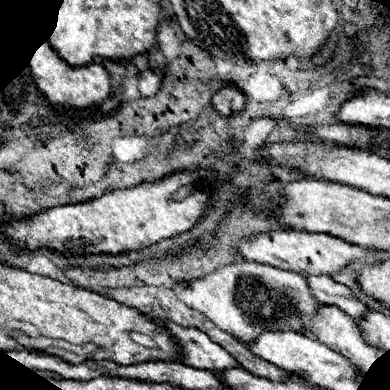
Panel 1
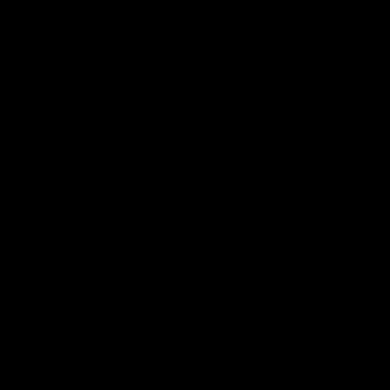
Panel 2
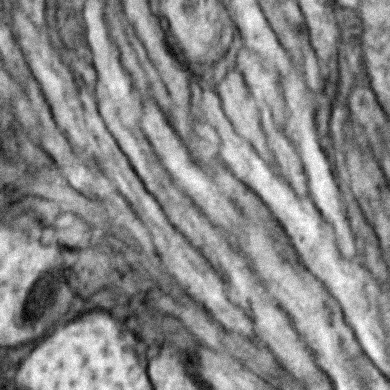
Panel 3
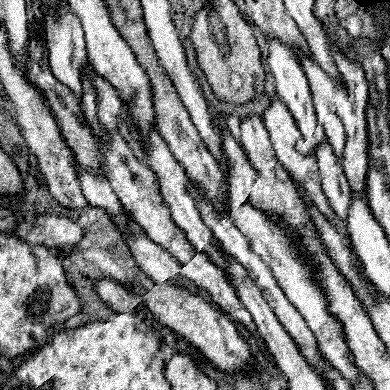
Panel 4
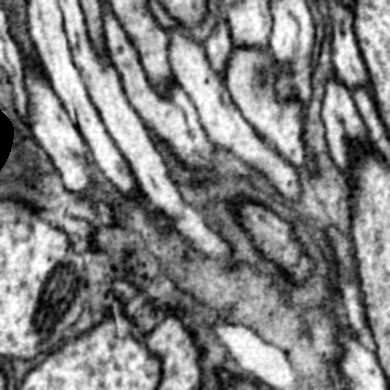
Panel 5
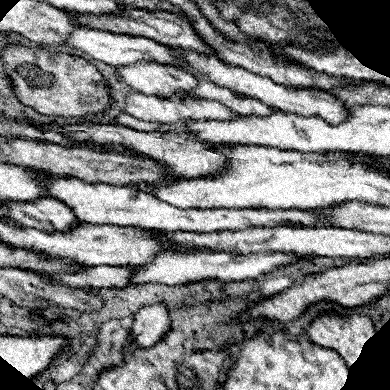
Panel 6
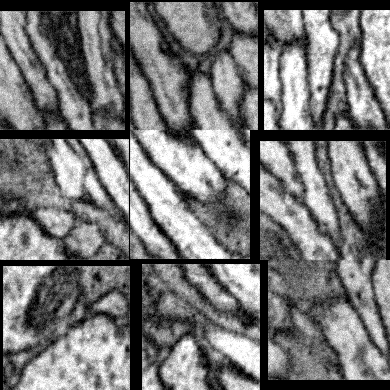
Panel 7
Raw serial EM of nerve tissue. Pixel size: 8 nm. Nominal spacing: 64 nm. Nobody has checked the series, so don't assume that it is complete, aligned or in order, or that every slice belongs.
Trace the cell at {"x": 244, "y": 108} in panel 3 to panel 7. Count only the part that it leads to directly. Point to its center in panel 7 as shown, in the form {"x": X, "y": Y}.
{"x": 228, "y": 85}

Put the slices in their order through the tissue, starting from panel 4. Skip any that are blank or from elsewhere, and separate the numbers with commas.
4, 6, 3, 7, 5, 1

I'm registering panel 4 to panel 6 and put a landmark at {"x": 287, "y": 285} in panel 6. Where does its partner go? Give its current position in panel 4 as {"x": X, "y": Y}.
{"x": 197, "y": 308}

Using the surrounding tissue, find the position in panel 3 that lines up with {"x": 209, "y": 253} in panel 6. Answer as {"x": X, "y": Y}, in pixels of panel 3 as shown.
{"x": 153, "y": 233}

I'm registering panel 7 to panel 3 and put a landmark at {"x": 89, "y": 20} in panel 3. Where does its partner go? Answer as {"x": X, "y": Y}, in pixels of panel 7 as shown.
{"x": 83, "y": 30}

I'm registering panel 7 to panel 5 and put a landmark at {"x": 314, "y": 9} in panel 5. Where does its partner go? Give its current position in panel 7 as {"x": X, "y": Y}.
{"x": 321, "y": 30}

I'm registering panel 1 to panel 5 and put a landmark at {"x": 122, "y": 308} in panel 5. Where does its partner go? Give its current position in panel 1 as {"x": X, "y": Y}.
{"x": 140, "y": 58}

